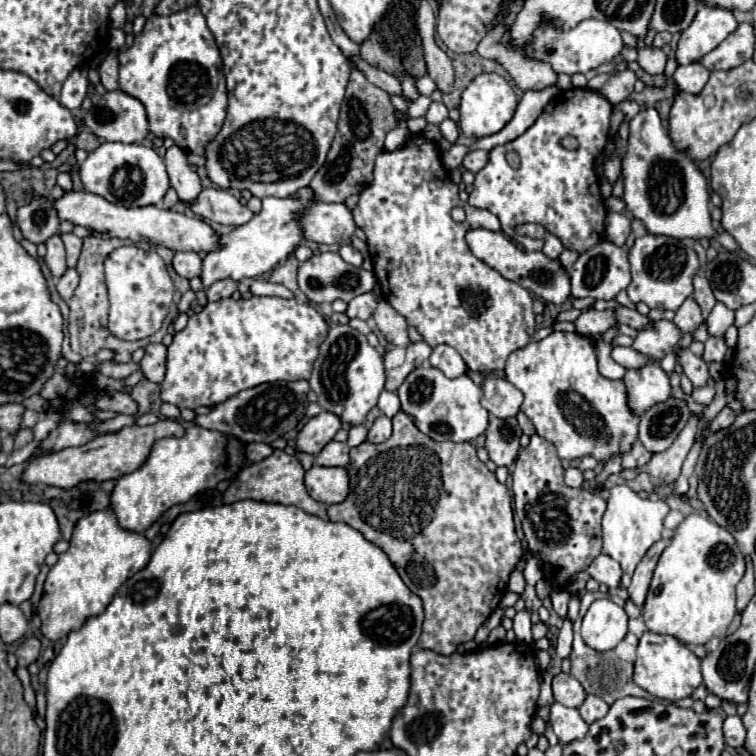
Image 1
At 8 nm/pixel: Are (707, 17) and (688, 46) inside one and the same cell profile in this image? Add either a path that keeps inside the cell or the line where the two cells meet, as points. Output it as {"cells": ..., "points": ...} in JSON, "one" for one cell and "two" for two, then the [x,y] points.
{"cells":"one","points":[[704,33]]}

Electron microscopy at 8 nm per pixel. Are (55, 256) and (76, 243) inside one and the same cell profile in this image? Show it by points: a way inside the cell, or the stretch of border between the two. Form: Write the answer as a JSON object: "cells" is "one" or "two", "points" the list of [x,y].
{"cells":"two","points":[[60,234],[61,238],[63,239],[63,244],[65,245],[66,265],[68,269]]}

